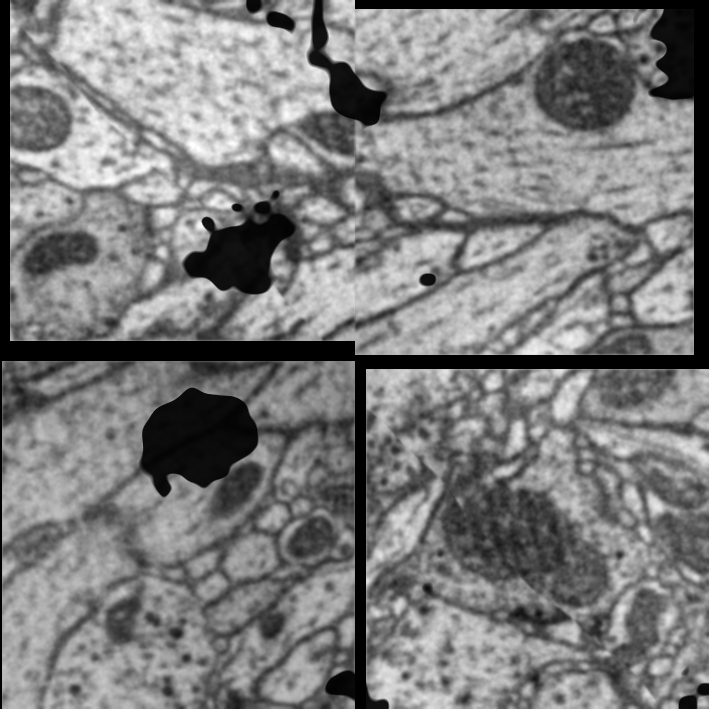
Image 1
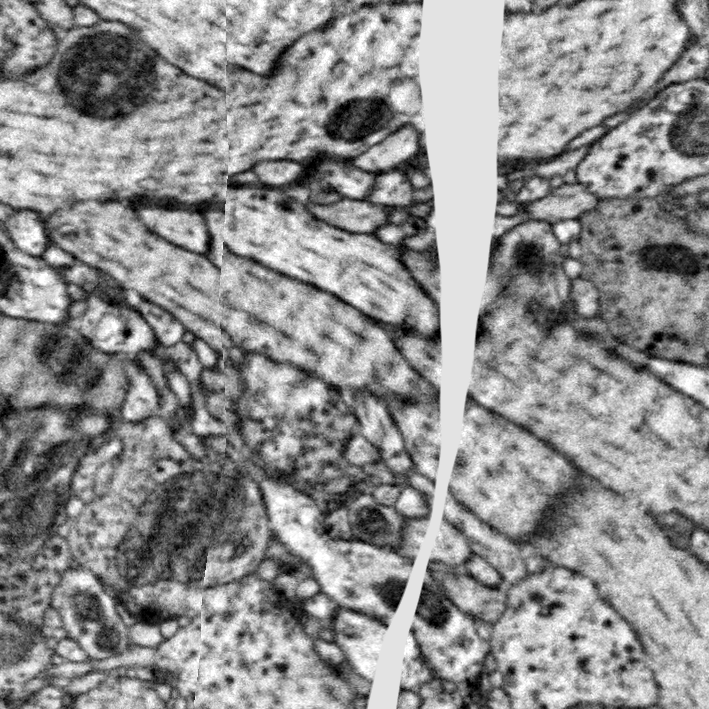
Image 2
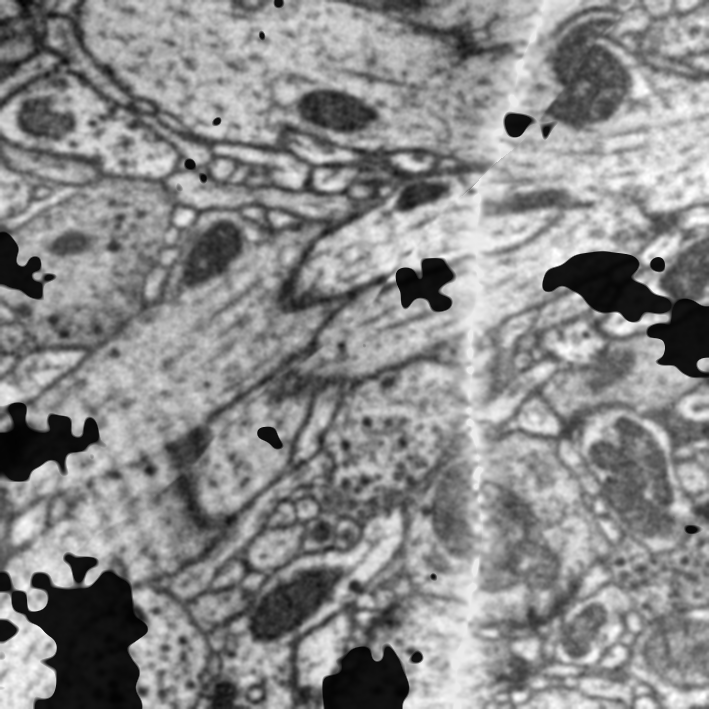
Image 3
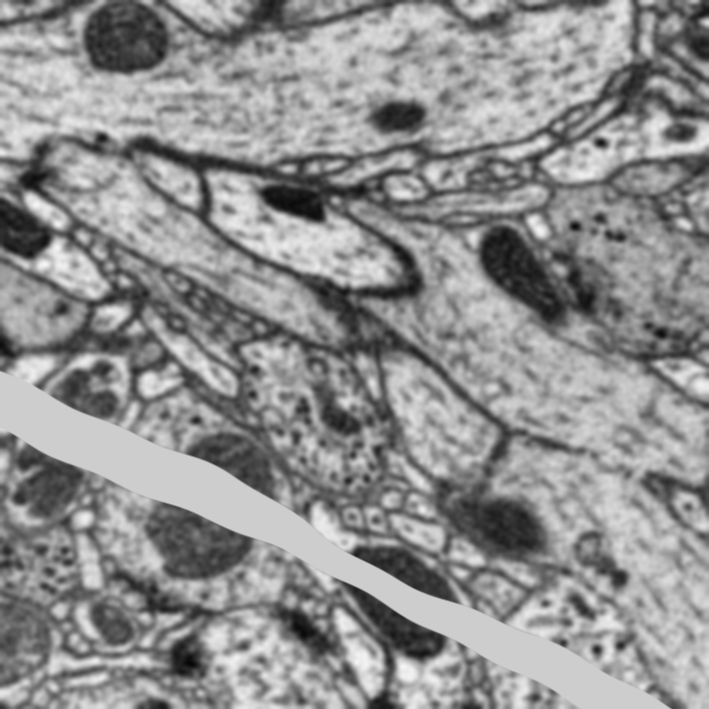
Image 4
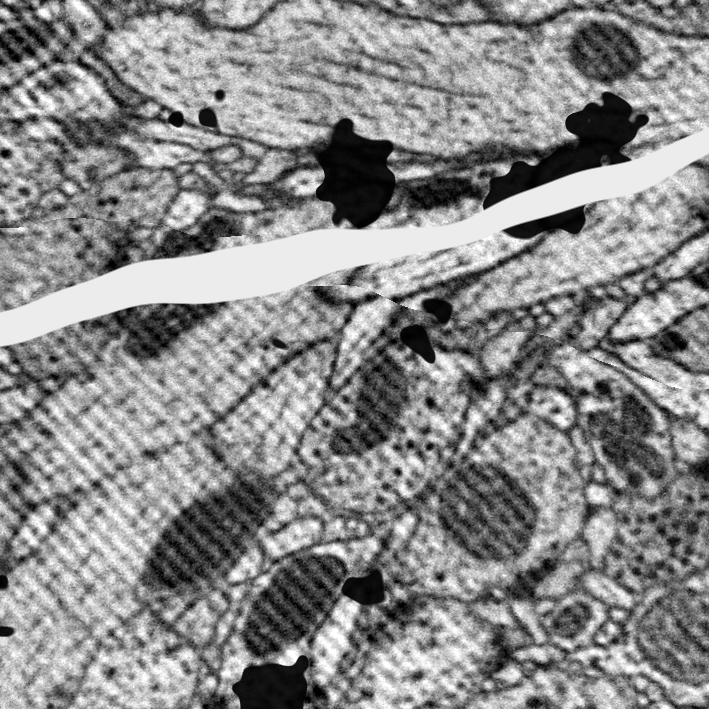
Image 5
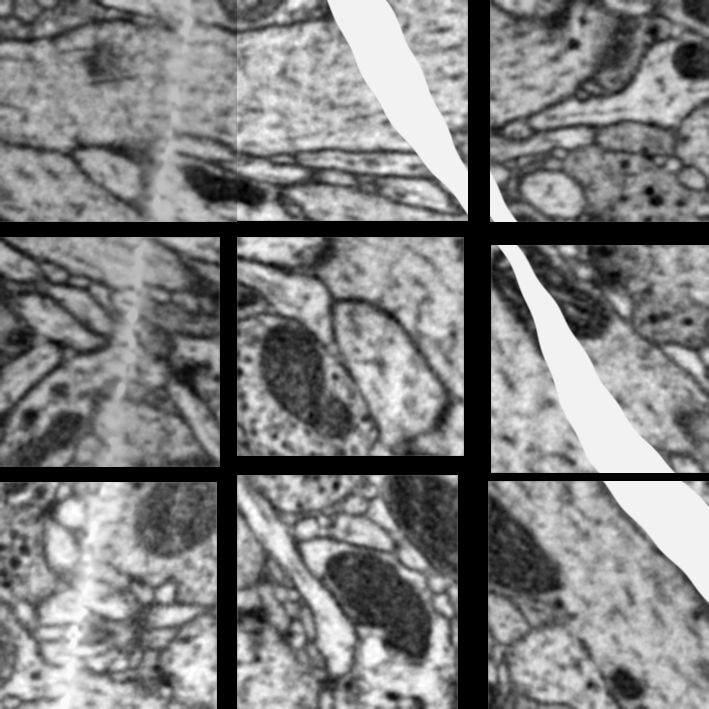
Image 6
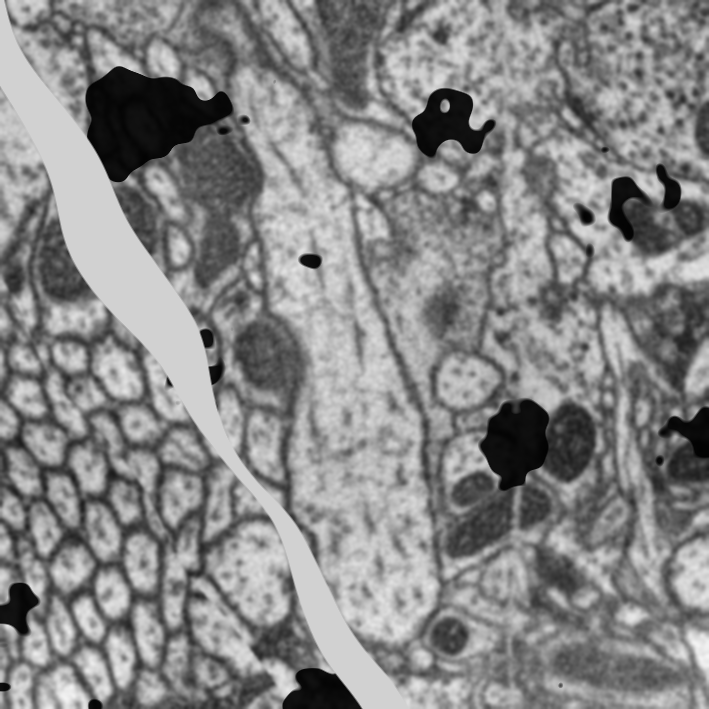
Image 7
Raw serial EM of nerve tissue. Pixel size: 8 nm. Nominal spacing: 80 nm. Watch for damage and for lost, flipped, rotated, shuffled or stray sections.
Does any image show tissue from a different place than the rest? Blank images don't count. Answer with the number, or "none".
7

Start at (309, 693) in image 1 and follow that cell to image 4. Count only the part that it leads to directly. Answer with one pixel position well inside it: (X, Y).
(367, 658)

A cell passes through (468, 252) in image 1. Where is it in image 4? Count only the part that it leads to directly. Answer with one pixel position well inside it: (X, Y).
(184, 186)

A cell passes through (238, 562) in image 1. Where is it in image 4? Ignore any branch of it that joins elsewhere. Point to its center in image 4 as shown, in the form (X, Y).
(429, 537)

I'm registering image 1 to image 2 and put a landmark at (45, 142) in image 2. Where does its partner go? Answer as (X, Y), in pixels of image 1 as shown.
(647, 148)

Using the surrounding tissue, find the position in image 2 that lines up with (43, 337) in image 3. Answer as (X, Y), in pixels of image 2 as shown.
(701, 348)

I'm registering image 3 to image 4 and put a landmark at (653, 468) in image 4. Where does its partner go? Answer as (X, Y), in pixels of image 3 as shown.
(78, 467)

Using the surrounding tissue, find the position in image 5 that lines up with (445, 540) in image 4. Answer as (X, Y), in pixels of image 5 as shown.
(256, 555)

